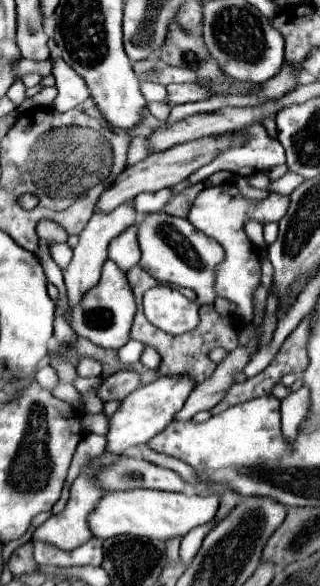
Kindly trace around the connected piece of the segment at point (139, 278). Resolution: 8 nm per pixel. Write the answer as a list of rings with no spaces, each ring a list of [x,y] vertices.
[[[136,265],[134,269],[130,269],[126,275],[128,275],[130,287],[132,287],[134,295],[136,295],[136,303],[138,303],[138,313],[136,313],[136,317],[134,317],[134,325],[132,325],[130,337],[136,339],[136,341],[140,341],[140,343],[144,343],[144,345],[154,347],[154,349],[160,353],[162,363],[160,363],[158,371],[160,371],[162,375],[168,375],[168,377],[186,375],[186,377],[194,379],[196,385],[198,385],[198,383],[206,381],[206,379],[214,373],[214,369],[216,369],[216,365],[208,359],[208,351],[210,351],[210,349],[214,349],[214,347],[236,349],[236,347],[240,345],[240,343],[238,343],[238,331],[236,331],[234,323],[228,321],[228,319],[218,319],[218,313],[216,313],[216,309],[214,309],[212,305],[202,305],[202,307],[200,307],[200,323],[198,323],[196,329],[192,329],[192,333],[184,333],[184,335],[178,335],[178,337],[176,337],[176,335],[168,335],[168,333],[160,331],[158,327],[154,327],[154,325],[144,317],[144,311],[142,311],[142,295],[144,295],[144,291],[150,289],[150,287],[156,287],[159,285],[159,282],[154,281],[154,279],[152,279],[144,269],[140,269],[138,265]]]

